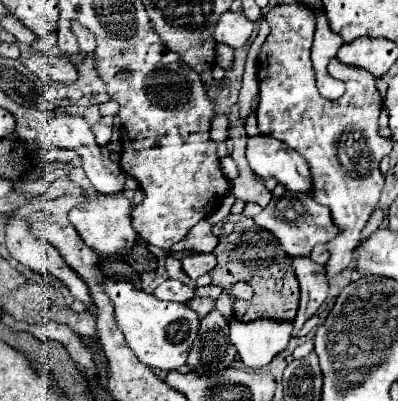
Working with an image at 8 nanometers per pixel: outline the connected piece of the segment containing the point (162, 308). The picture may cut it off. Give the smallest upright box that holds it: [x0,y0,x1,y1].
[99,273,199,371]

